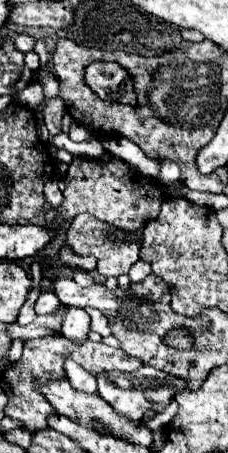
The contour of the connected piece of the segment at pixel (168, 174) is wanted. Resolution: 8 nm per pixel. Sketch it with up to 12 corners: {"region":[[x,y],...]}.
{"region":[[158,160],[164,180],[180,180],[176,162]]}

